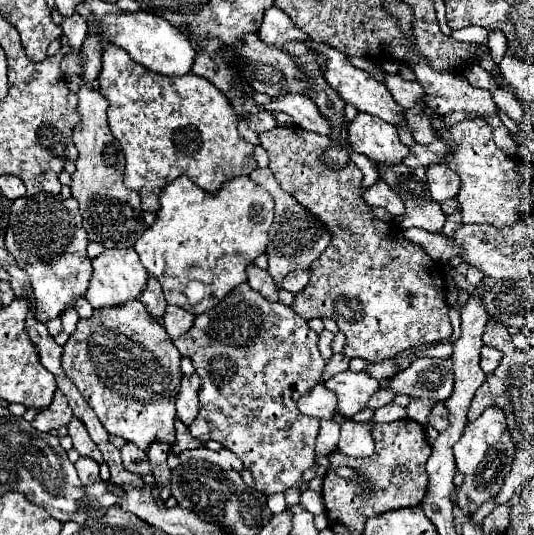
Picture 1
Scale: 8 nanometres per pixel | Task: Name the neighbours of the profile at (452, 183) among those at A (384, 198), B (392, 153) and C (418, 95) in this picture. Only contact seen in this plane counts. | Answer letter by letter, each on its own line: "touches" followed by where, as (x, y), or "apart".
A: apart
B: apart
C: apart

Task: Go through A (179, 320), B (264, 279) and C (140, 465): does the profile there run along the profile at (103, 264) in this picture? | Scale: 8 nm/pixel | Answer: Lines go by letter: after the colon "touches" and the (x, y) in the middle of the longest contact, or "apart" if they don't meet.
A: apart
B: apart
C: apart

